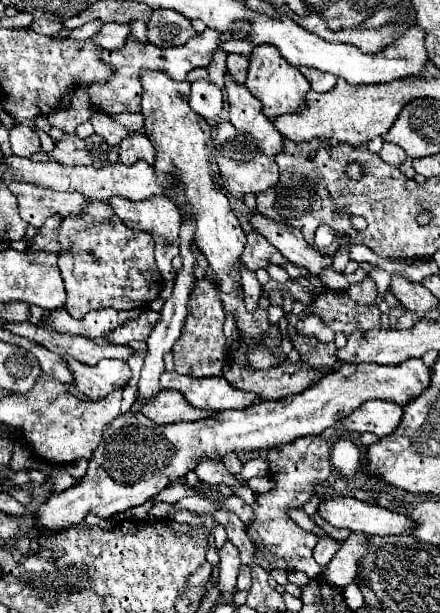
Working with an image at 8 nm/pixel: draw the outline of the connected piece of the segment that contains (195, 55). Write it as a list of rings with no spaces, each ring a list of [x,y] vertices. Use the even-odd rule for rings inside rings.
[[[243,19],[231,23],[229,31],[215,31],[215,29],[205,29],[201,35],[189,39],[189,43],[181,45],[181,47],[155,47],[151,43],[141,43],[135,37],[127,39],[127,47],[117,49],[117,51],[107,51],[107,63],[115,63],[115,79],[107,81],[107,83],[93,83],[89,87],[89,97],[91,103],[101,109],[107,115],[115,115],[115,113],[139,113],[139,99],[141,99],[141,81],[139,71],[143,67],[147,69],[159,69],[159,71],[167,71],[175,81],[183,81],[187,77],[189,71],[197,69],[197,67],[207,67],[213,61],[213,55],[217,51],[221,51],[221,43],[229,41],[229,39],[247,39],[249,37],[249,29],[251,25]]]

